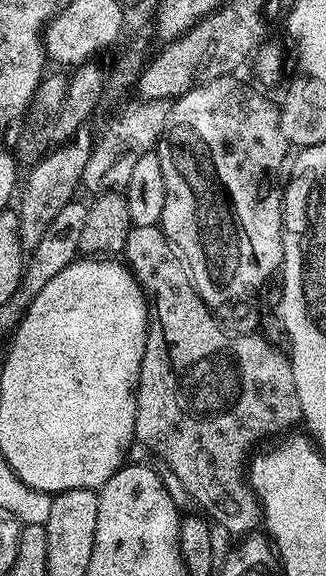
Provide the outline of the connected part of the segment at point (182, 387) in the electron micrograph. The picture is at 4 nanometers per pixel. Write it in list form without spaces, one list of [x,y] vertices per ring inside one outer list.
[[[158,224],[131,227],[124,260],[137,278],[150,310],[150,329],[136,389],[134,439],[146,447],[151,457],[159,456],[167,464],[169,474],[180,478],[189,499],[198,503],[213,523],[226,526],[231,534],[253,533],[263,519],[264,509],[247,479],[250,451],[254,444],[302,420],[289,355],[273,348],[259,334],[231,334],[220,326],[218,317],[199,298],[185,263]]]

